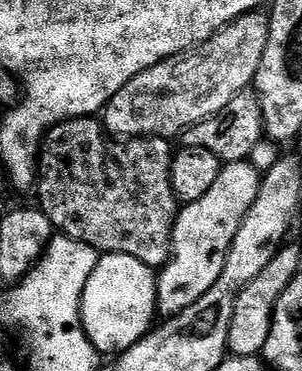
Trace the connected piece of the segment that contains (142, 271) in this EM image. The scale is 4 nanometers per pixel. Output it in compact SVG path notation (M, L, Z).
M103 253L99 257L82 293L82 327L99 355L113 355L135 345L136 338L133 338L133 334L141 335L150 326L149 322L156 318L157 292L156 270L153 270L144 259L137 258L134 254Z

